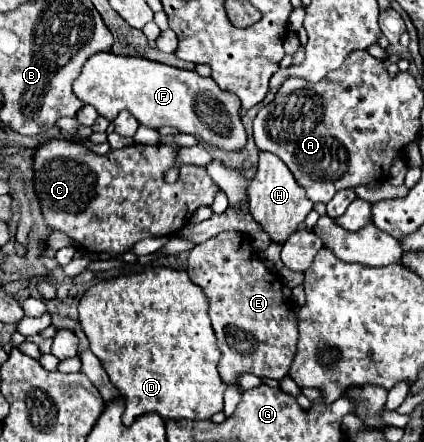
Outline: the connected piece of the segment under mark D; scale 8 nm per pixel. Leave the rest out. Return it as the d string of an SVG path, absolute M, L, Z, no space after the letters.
M155 267L137 275L99 281L85 291L79 303L79 323L89 339L91 351L101 359L113 385L125 397L125 425L131 425L135 417L151 411L157 411L167 421L211 419L223 409L225 385L217 373L221 353L211 329L207 307L205 293L189 279L189 275L171 267Z

